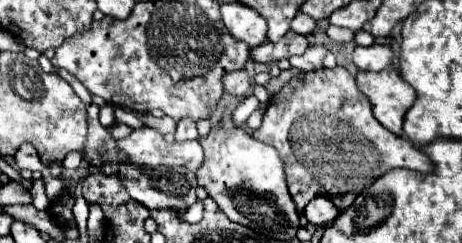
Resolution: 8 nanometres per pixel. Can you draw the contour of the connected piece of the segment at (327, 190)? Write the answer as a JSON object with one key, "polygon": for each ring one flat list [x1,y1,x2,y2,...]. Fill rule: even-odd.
{"polygon":[[343,67,311,71,311,73,305,73,303,77,299,77,295,85,287,83,277,95,273,95,273,99,267,107,267,113,263,115,263,123,259,129,253,131,253,137,267,145,273,145,279,151,279,155,285,163,287,187,289,187,289,193,291,193,299,211,315,195,325,195,327,199,333,201,333,205,339,211,345,211,347,207,343,207,343,205,349,203,349,195,355,195,355,197,361,195,367,187,371,187,371,183,377,181,377,177,381,177,383,173,387,173,395,167,407,167,407,169,419,171,419,173,433,171,433,161,421,149,417,149,413,143,393,135,391,131,387,131,385,127,381,127,375,121,369,99,359,91,355,77]]}

